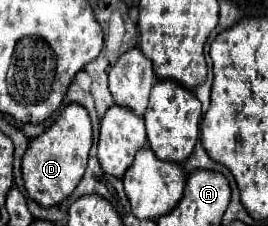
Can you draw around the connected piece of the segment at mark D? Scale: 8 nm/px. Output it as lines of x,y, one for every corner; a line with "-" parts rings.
69,104
41,136
29,142
29,148
23,156
21,170
29,198
33,198
39,206
45,208
65,200
77,188
77,184
85,174
91,144
93,144
93,130
89,114
79,104

